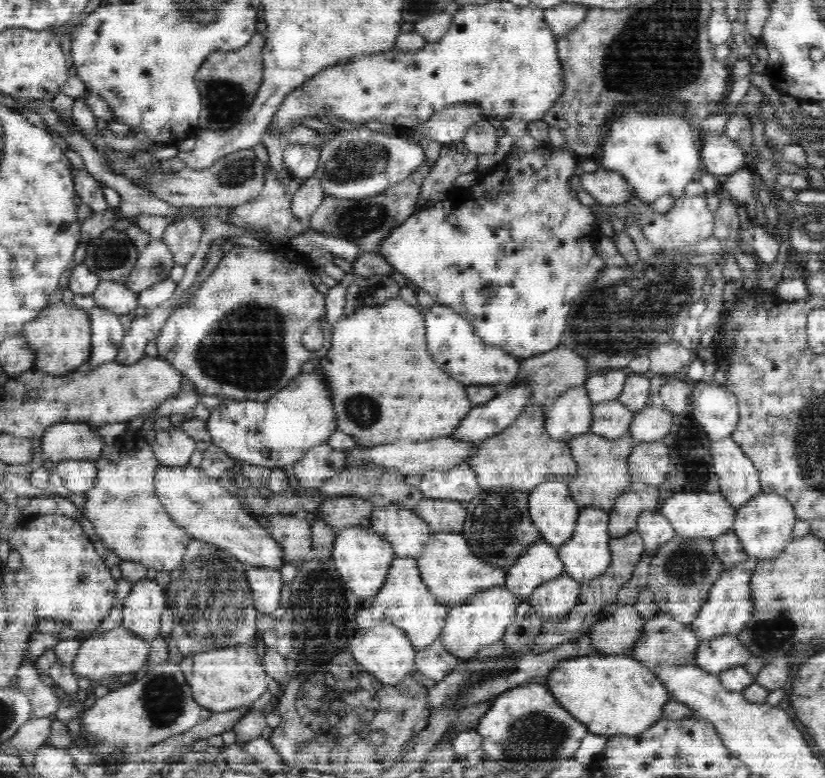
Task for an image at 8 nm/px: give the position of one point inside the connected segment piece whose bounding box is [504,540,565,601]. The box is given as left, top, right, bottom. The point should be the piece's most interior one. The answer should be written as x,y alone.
539,563

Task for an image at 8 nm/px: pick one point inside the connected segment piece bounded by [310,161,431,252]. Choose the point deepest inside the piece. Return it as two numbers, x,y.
368,221

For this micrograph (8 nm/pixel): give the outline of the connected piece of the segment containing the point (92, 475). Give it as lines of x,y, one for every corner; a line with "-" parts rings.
62,460
52,471
72,494
88,492
96,484
96,463
86,460

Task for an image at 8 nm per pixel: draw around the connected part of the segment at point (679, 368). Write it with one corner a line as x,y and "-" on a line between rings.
671,339
650,351
647,356
651,363
650,375
672,377
674,374
683,374
686,366
694,360
695,353

